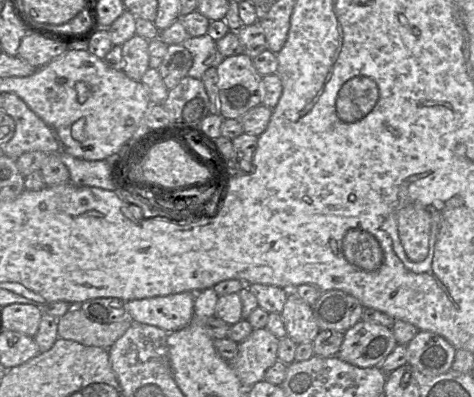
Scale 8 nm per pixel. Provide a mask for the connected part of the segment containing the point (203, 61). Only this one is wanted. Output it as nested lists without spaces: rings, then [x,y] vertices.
[[[208,35],[189,37],[182,45],[192,55],[193,64],[188,76],[194,79],[201,80],[207,70],[217,68],[224,59],[217,49],[216,41]]]

